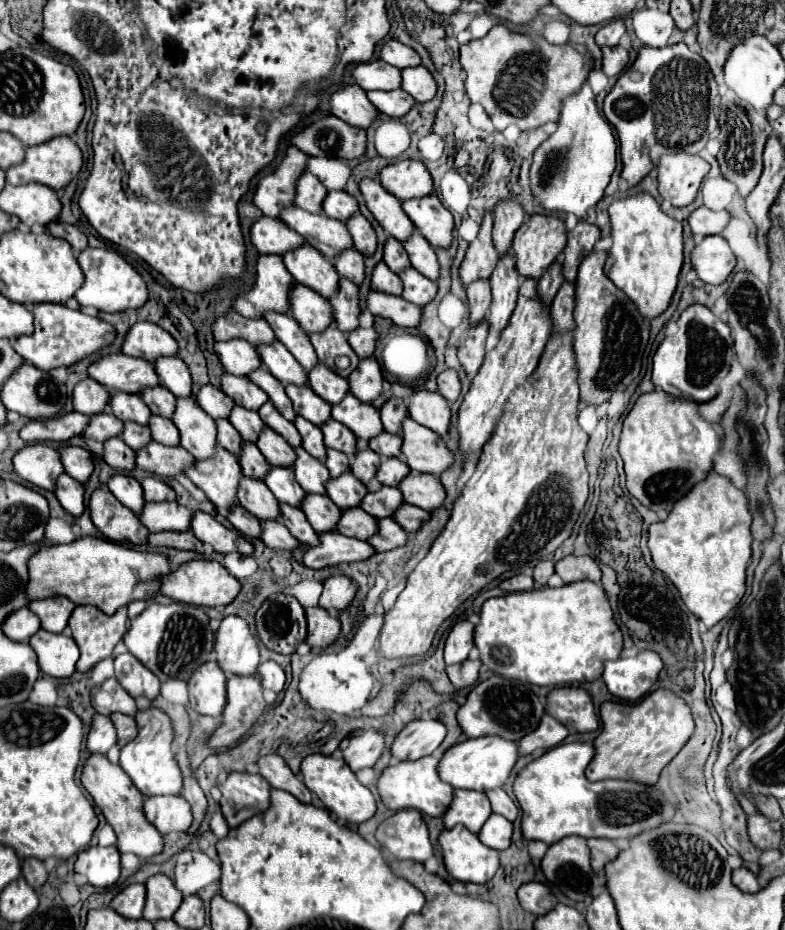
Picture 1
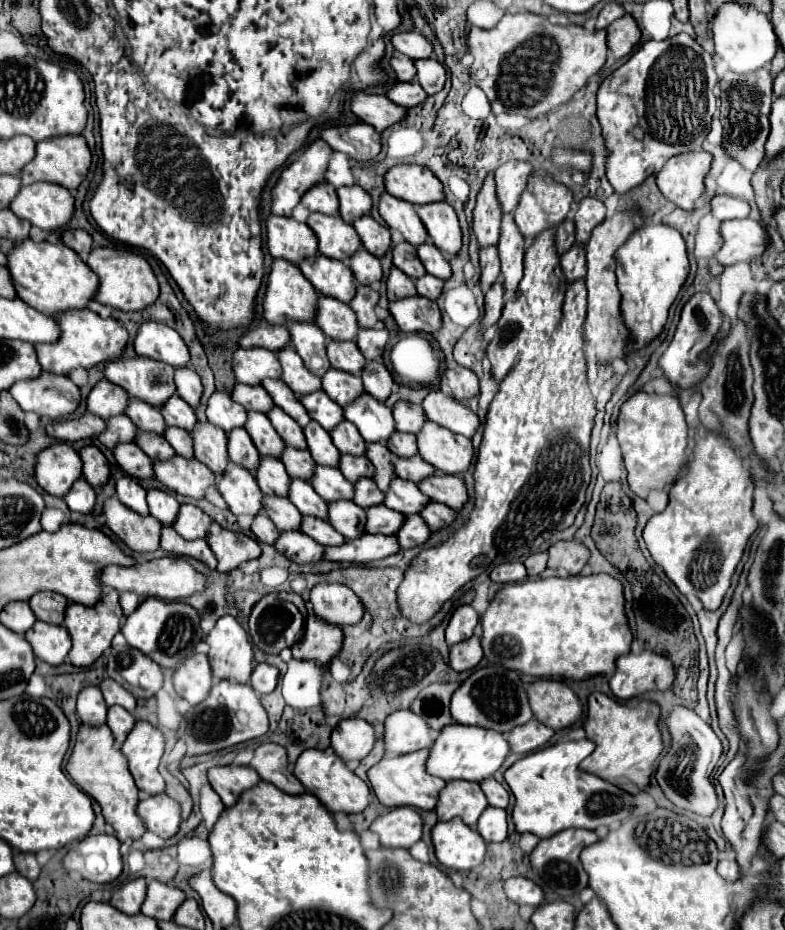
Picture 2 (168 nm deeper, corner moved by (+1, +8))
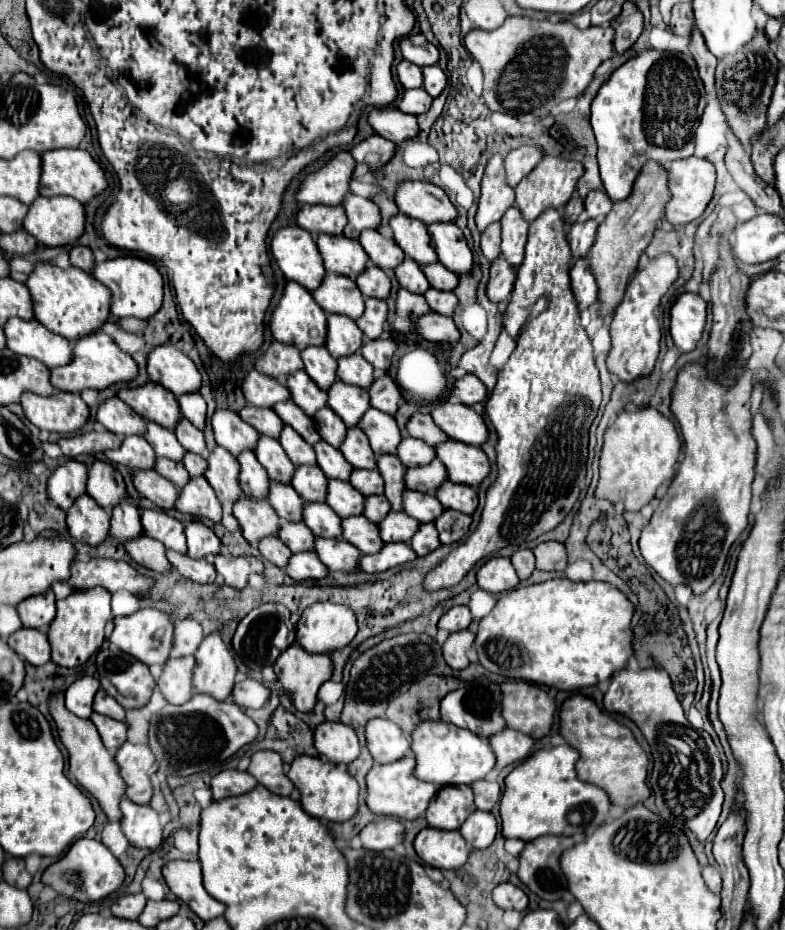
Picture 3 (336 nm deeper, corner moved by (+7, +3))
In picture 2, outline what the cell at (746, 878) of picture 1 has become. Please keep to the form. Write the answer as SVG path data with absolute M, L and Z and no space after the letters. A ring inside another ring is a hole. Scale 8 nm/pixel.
M721 859L719 865L717 865L717 871L719 871L719 875L721 875L723 879L727 879L727 881L737 881L737 879L741 877L739 865L737 865L735 859Z

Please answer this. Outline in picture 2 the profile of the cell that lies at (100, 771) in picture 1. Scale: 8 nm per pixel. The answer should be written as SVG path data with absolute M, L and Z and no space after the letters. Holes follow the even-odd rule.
M81 725L77 743L73 747L73 753L71 753L65 769L67 769L69 777L77 783L77 787L101 805L101 813L103 813L105 821L109 825L113 825L119 841L141 839L141 835L147 831L147 827L143 825L143 819L135 813L135 805L139 803L139 789L127 769L127 759L113 745L113 733L109 727Z

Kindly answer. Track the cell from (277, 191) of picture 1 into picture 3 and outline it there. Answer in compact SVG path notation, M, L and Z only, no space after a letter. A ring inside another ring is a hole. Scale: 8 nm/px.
M339 152L323 168L309 174L297 192L297 200L303 204L343 204L349 194L349 182L353 178L355 160L349 152Z

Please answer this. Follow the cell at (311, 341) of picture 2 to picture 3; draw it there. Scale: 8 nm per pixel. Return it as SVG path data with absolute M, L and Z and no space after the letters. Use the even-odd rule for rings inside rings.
M325 346L305 348L301 352L301 358L305 362L305 372L311 376L311 380L321 390L329 390L329 386L337 380L337 362L325 350Z

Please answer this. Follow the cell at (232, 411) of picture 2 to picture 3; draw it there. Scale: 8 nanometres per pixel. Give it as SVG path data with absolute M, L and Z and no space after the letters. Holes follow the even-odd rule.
M217 410L211 418L213 430L215 430L215 440L219 446L225 446L235 458L241 454L241 450L255 450L257 446L257 430L249 426L247 422L241 422L239 414L231 410Z

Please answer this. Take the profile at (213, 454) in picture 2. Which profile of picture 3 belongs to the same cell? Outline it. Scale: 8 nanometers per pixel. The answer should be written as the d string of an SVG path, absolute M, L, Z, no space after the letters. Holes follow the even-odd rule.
M221 446L215 448L215 452L211 452L207 456L207 472L205 478L211 484L211 488L215 490L219 502L237 502L237 498L241 498L241 486L237 482L237 474L239 474L239 466L237 460Z

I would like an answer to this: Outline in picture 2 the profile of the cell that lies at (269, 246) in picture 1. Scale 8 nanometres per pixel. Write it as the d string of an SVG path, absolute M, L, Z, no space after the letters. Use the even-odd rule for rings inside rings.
M269 215L267 227L267 249L277 259L299 263L305 257L317 253L317 237L307 223L299 223L291 217Z

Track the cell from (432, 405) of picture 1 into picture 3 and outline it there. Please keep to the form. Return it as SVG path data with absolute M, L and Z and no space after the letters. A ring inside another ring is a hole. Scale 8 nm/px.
M445 402L437 406L431 416L435 424L445 430L445 434L449 434L449 438L453 440L473 446L481 446L489 440L489 428L483 416L479 416L471 406Z

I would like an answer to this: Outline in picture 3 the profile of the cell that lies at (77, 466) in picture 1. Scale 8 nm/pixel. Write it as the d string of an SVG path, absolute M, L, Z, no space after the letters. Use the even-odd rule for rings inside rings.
M93 462L89 468L89 482L87 482L87 494L101 506L101 508L113 508L117 502L123 502L127 496L127 486L123 476L113 464L107 462Z

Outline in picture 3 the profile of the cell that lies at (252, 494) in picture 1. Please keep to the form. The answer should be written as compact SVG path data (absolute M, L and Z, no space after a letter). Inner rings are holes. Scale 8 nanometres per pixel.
M283 522L281 530L279 530L279 538L285 542L285 546L289 546L289 550L293 554L297 552L305 552L305 550L313 550L313 532L305 526L305 522Z

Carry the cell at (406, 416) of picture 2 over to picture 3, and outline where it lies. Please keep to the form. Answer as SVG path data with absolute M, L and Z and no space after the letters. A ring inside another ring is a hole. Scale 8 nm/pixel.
M415 414L407 422L407 432L413 438L421 438L429 446L437 446L437 442L447 442L449 440L449 436L441 428L435 426L435 422L429 414Z

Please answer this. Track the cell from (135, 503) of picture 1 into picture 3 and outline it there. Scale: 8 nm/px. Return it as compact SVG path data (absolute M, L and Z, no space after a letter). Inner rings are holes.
M121 502L119 506L113 508L111 512L111 532L113 538L117 538L121 544L129 542L131 538L137 538L143 534L139 510L131 502Z

